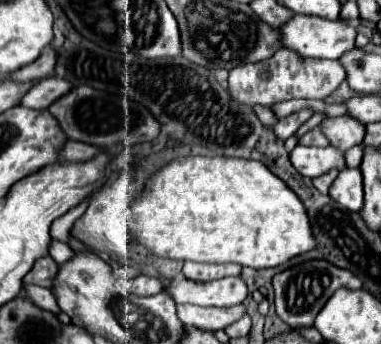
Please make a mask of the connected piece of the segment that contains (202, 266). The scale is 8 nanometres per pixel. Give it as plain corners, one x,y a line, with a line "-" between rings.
186,261
182,273
188,275
188,279
198,281
198,283
206,283
212,279
222,279
222,277
232,277
232,275
240,275
242,267
236,263
226,263
226,265
214,265
214,263
194,263
194,261

